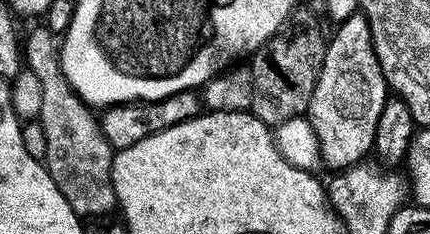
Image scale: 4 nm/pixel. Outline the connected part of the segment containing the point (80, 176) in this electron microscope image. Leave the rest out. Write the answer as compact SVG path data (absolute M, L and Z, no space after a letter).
M37 23L29 34L24 34L23 61L31 72L39 75L39 83L43 87L43 103L39 107L36 120L41 126L45 140L45 169L51 175L51 179L55 179L55 187L63 191L63 199L71 203L71 211L75 211L78 217L108 218L112 214L109 212L118 208L113 186L115 150L103 135L98 114L85 104L84 99L73 90L69 80L61 74L58 34L46 29L44 24Z

